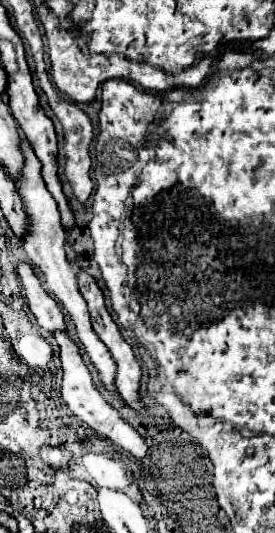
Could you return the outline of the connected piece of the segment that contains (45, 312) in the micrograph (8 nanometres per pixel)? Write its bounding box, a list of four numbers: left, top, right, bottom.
[18,262,66,332]

